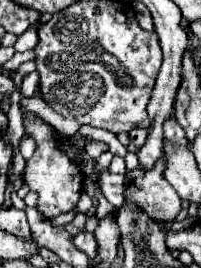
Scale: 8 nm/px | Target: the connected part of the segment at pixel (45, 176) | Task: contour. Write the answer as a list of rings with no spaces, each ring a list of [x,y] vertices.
[[[38,118],[32,122],[24,122],[24,128],[38,144],[34,156],[26,162],[26,176],[24,176],[24,182],[30,186],[30,190],[38,194],[36,208],[46,218],[54,218],[56,214],[70,212],[74,208],[74,204],[78,202],[82,184],[84,184],[84,174],[82,174],[80,166],[58,148],[58,144],[52,140],[52,128],[44,120]]]

